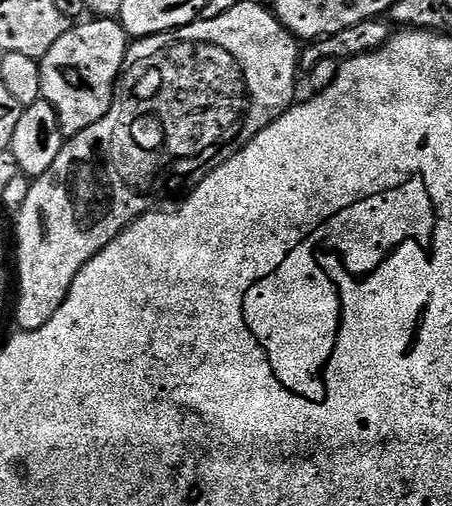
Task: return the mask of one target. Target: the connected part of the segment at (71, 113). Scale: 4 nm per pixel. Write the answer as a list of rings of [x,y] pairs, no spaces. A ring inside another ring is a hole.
[[[92,18],[89,24],[80,24],[69,27],[66,34],[62,34],[62,38],[58,38],[58,42],[54,42],[54,46],[50,46],[50,50],[44,55],[40,61],[40,69],[42,70],[42,97],[49,104],[54,106],[54,110],[58,114],[58,122],[60,128],[64,131],[65,137],[71,138],[77,136],[82,130],[86,130],[90,126],[94,126],[94,122],[98,122],[110,110],[113,99],[116,95],[116,85],[120,78],[120,69],[124,66],[124,55],[128,53],[128,45],[130,37],[124,30],[124,25],[116,18]]]

